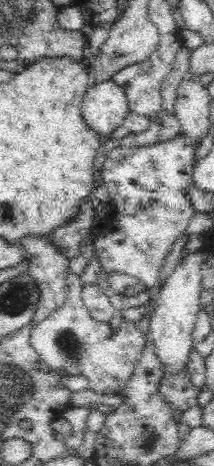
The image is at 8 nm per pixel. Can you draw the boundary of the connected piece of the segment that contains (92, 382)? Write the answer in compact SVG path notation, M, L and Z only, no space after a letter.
M74 273L66 274L66 303L50 317L38 322L30 333L30 344L48 364L57 370L66 370L69 375L80 373L88 377L88 389L101 393L104 389L118 393L131 376L135 361L142 353L145 344L143 333L135 326L133 320L125 320L111 340L108 325L96 323L81 298L81 279Z

